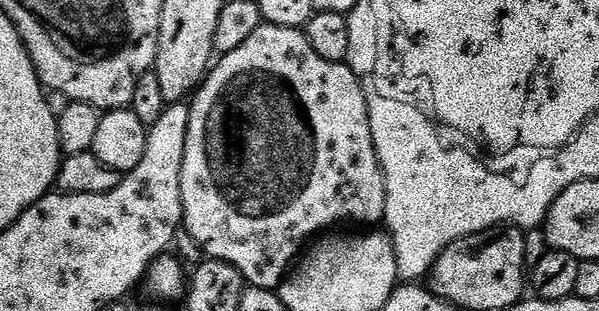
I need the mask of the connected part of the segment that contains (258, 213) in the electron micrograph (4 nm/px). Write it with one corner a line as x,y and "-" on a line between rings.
268,23
261,24
255,31
255,35
251,35
251,39
243,43
243,47
235,47
235,51
224,54
210,68
205,80
192,94
189,105
187,143
181,168
181,202
185,212
184,232
187,231
193,236
194,243
205,252
206,258
231,263
231,267
238,269
242,278
252,288
276,290
285,280
291,266
298,260
306,242
316,238
322,231
332,230
329,228
339,224
340,221
354,221
357,224
354,226
357,227
377,227
384,222
385,200
387,199
385,174
381,172
381,161
377,157
375,143
372,139
375,125
374,122
369,121
372,121
371,114
367,111
367,99
361,81
348,64
331,63
315,55
315,47
311,47
311,43
301,29
288,29

